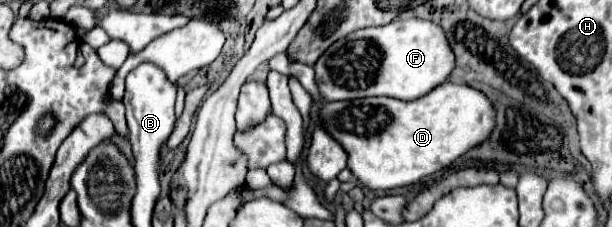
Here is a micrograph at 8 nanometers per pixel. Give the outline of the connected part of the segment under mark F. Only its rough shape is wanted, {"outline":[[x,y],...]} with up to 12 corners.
{"outline":[[397,19],[315,63],[325,101],[419,99],[455,53],[441,25]]}

